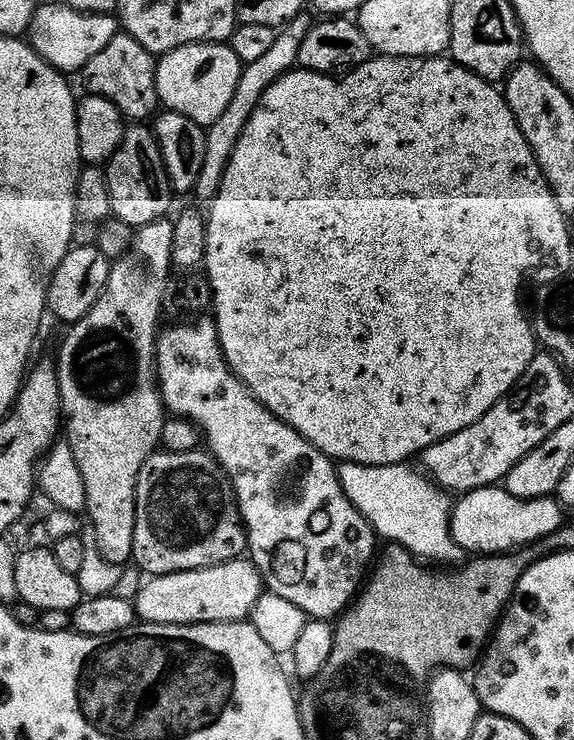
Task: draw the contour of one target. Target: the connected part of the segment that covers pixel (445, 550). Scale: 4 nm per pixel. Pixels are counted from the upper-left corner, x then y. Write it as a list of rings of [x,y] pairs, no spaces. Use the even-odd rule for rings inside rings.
[[[344,462],[338,468],[340,485],[350,502],[362,515],[368,517],[377,537],[400,544],[420,558],[429,556],[432,560],[459,561],[462,549],[456,545],[448,529],[449,493],[442,490],[440,485],[433,484],[423,471],[408,467],[407,463]]]

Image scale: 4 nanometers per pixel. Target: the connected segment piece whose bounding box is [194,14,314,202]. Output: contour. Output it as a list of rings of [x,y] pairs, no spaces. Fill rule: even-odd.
[[[299,14],[293,17],[277,31],[274,42],[271,43],[271,47],[267,51],[263,52],[263,55],[241,67],[238,86],[234,86],[234,95],[231,96],[230,103],[226,105],[222,114],[218,114],[218,118],[214,118],[210,130],[204,133],[206,154],[202,154],[202,174],[198,174],[198,182],[194,189],[194,196],[197,196],[198,199],[211,202],[215,198],[218,186],[222,182],[222,174],[228,165],[232,147],[235,146],[236,139],[242,134],[250,114],[260,104],[262,94],[282,73],[290,72],[297,67],[298,46],[302,46],[302,38],[306,38],[306,34],[312,29],[314,23],[313,17],[310,18],[306,15]]]

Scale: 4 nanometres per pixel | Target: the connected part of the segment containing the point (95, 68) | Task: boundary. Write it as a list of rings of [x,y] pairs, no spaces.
[[[117,31],[114,38],[110,38],[106,46],[94,54],[82,69],[85,93],[101,96],[114,106],[129,121],[144,122],[153,115],[152,107],[157,107],[156,99],[156,62],[157,57],[147,52],[143,46],[127,32]]]

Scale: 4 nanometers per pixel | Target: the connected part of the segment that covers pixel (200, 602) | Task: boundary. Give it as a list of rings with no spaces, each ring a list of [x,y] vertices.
[[[237,558],[214,566],[171,572],[161,576],[149,575],[148,580],[134,595],[136,614],[149,624],[201,624],[215,620],[242,620],[251,613],[254,602],[262,591],[260,571],[252,565],[251,559]]]

